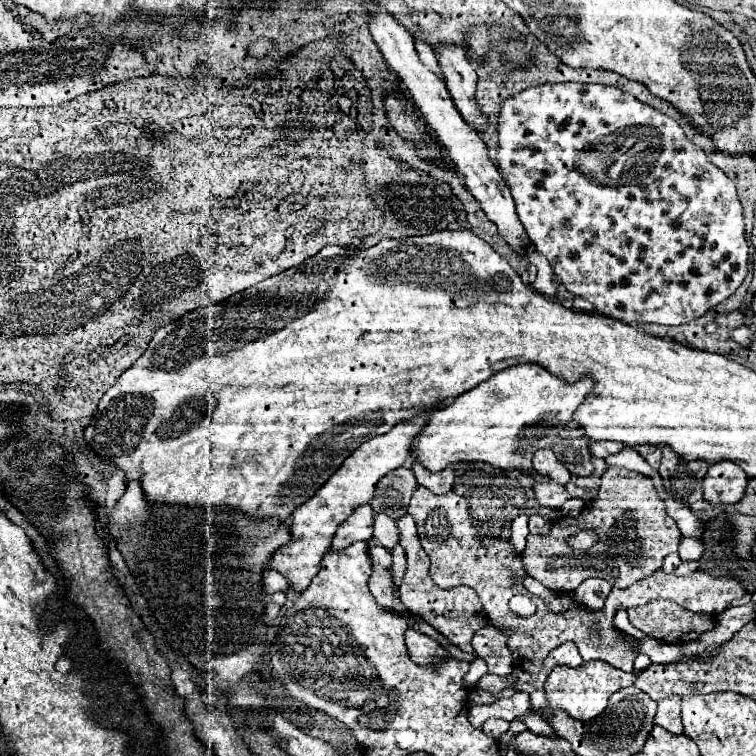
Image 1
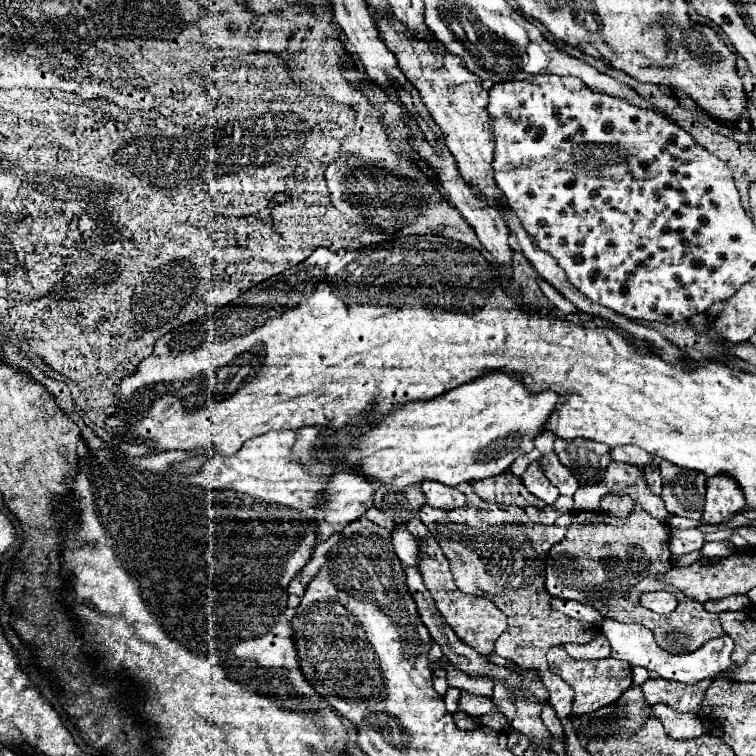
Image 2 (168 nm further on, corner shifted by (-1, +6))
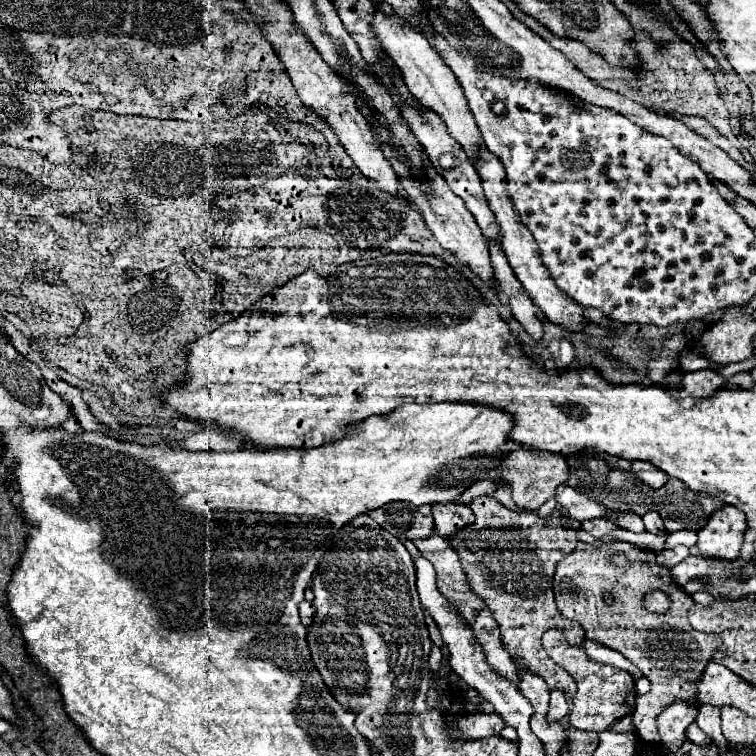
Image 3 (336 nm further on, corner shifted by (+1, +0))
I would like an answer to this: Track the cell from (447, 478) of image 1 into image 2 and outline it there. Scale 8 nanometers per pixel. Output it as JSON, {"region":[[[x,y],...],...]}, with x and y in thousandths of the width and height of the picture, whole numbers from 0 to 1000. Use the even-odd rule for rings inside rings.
{"region":[[[560,636],[560,652],[565,655],[565,665],[575,673],[604,673],[615,668],[615,655],[604,644],[591,644],[578,636]]]}

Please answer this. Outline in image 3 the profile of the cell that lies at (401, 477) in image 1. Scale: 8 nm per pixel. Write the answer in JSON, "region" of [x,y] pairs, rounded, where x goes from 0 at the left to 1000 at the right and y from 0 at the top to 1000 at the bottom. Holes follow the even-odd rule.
{"region":[[[557,668],[552,671],[552,705],[554,710],[567,710],[573,705],[573,681],[570,681],[570,668]]]}

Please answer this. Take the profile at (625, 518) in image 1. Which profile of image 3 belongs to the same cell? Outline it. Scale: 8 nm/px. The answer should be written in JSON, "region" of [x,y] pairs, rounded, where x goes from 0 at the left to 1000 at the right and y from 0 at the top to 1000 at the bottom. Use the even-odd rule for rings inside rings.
{"region":[[[766,716],[763,726],[737,745],[737,755],[731,763],[731,784],[742,813],[766,821],[774,832],[776,845],[787,845],[808,858],[816,858],[858,898],[861,914],[843,922],[837,954],[851,980],[872,983],[866,948],[874,943],[877,935],[890,927],[922,930],[919,919],[914,919],[914,903],[927,896],[933,877],[938,877],[943,864],[954,856],[956,845],[951,840],[919,835],[911,827],[909,808],[917,803],[919,795],[906,782],[901,782],[901,776],[890,769],[885,753],[869,745],[866,731],[861,731],[861,742],[853,742],[853,734],[858,731],[827,716],[808,716],[798,724],[784,724]],[[811,731],[827,731],[835,739],[837,750],[819,758],[808,755],[806,737]],[[858,779],[872,779],[888,787],[890,800],[880,813],[853,808],[851,784]],[[803,787],[811,790],[808,800],[800,795]]]}

